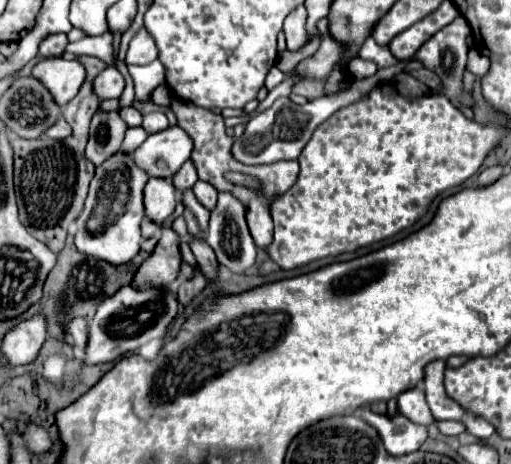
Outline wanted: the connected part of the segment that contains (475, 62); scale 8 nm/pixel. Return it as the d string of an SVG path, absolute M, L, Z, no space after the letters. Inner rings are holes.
M471 48L468 52L468 61L466 69L469 72L473 72L475 76L485 76L487 70L490 68L490 60L487 56L484 56L476 48Z

